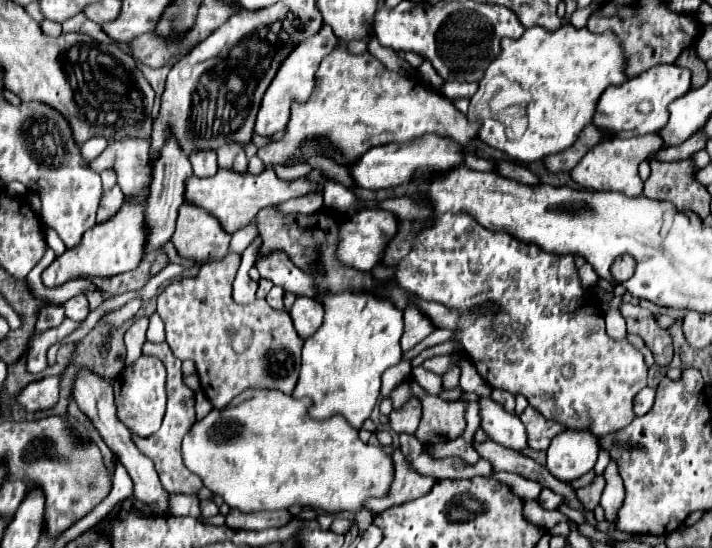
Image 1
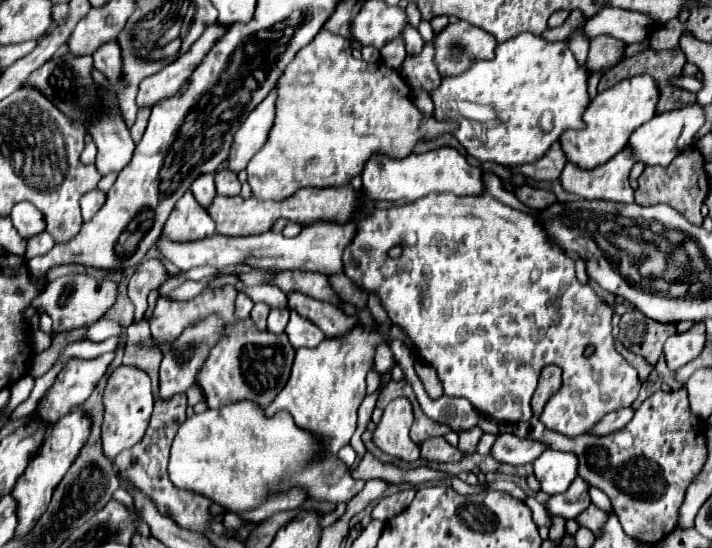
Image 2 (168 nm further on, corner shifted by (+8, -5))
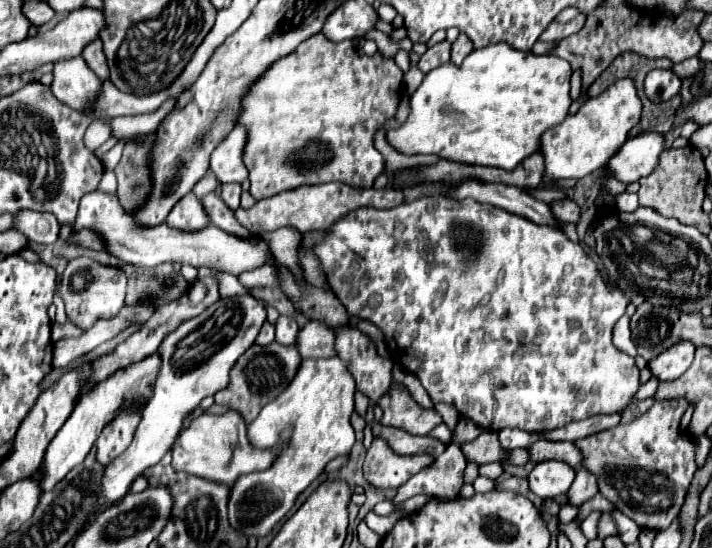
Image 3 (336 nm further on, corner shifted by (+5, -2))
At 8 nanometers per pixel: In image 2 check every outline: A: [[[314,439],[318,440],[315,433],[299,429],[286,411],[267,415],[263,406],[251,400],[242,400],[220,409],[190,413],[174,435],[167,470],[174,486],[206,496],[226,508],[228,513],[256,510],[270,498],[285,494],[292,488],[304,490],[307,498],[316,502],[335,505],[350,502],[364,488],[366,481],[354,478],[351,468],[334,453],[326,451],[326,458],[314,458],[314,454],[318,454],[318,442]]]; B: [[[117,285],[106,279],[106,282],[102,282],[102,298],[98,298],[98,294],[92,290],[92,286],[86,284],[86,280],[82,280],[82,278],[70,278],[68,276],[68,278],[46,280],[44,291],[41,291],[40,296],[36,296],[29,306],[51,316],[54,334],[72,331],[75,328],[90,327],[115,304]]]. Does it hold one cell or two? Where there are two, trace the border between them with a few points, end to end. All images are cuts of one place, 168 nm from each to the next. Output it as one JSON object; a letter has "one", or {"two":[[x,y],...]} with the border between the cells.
{"A":"one","B":"one"}

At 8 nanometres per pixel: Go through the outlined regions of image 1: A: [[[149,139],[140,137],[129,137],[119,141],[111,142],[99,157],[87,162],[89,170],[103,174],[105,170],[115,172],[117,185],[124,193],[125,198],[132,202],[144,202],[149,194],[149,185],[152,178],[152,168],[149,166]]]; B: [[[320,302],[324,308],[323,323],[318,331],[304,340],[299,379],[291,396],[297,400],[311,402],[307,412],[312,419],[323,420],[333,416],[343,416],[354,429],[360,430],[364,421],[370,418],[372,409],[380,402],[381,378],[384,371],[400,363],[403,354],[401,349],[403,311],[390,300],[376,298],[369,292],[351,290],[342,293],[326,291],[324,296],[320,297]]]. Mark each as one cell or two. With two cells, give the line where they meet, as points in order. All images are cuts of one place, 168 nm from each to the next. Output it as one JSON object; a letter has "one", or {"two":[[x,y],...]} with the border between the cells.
{"A":"one","B":"one"}

